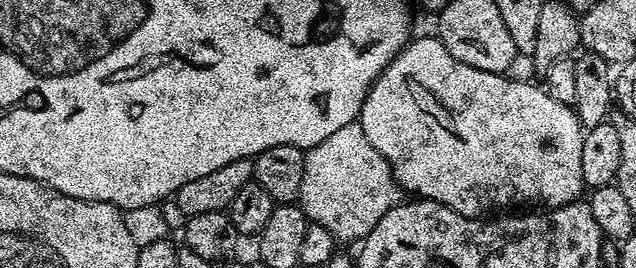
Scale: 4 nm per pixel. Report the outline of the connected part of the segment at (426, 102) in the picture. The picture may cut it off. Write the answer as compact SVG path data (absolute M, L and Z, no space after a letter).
M434 35L412 39L389 62L387 69L375 79L365 102L359 111L357 123L373 148L385 160L395 181L404 193L414 194L424 200L435 200L449 206L457 214L472 218L482 217L490 208L503 208L506 204L527 204L523 206L546 206L558 208L560 204L569 204L584 195L585 185L581 174L581 142L585 131L575 116L574 107L557 102L547 93L546 87L535 85L535 82L513 80L506 74L477 70L477 66L465 66L457 62L449 50Z

